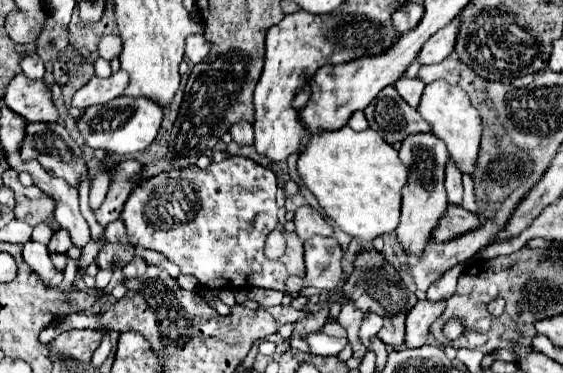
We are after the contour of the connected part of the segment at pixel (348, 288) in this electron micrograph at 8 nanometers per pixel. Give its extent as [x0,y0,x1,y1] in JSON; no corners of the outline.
[343,248,417,348]

